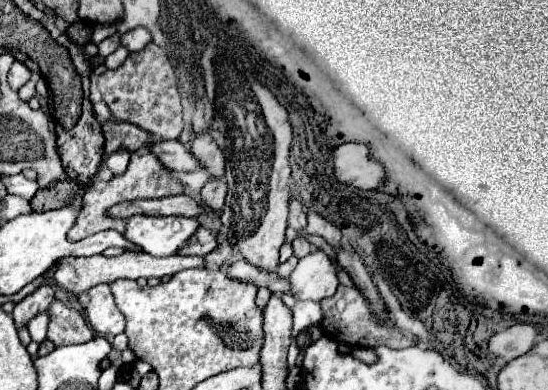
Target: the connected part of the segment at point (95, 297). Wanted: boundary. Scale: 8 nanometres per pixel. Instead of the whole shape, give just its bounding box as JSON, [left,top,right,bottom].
[86,284,124,338]

